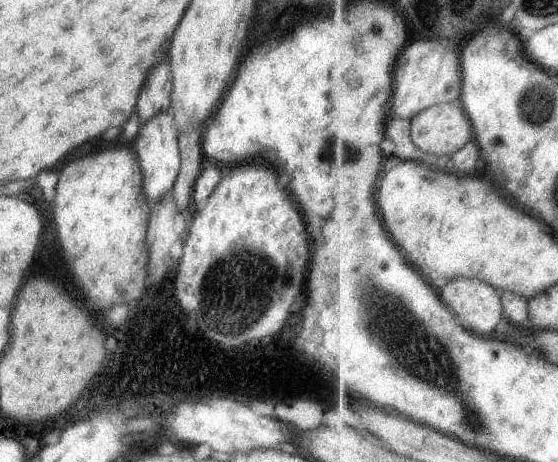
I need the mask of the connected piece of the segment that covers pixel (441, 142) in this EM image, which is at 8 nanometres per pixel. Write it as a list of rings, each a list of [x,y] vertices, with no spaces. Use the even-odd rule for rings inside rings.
[[[462,103],[432,106],[413,118],[413,138],[426,153],[454,155],[475,140],[475,127]]]

